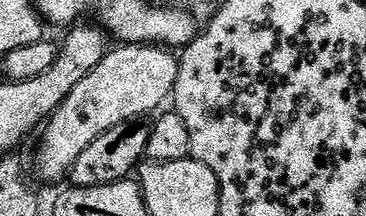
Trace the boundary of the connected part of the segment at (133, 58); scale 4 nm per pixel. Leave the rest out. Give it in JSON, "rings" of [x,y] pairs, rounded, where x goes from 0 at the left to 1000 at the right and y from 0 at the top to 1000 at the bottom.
{"rings":[[[328,204],[298,227],[295,245],[284,255],[284,273],[268,296],[268,315],[257,315],[257,333],[246,333],[246,352],[235,352],[235,370],[216,380],[213,407],[202,407],[202,426],[191,426],[191,444],[180,444],[175,477],[145,519],[117,588],[123,602],[120,625],[109,639],[109,718],[98,731],[101,759],[109,764],[112,833],[164,843],[175,824],[178,838],[194,810],[197,769],[213,741],[213,722],[224,722],[224,704],[235,704],[235,685],[246,685],[246,667],[257,667],[257,648],[268,648],[268,630],[279,630],[279,611],[336,565],[391,551],[404,537],[393,528],[410,523],[413,509],[434,514],[440,505],[434,491],[456,454],[462,468],[473,449],[489,310],[484,255],[467,227],[434,204],[399,213]]]}

